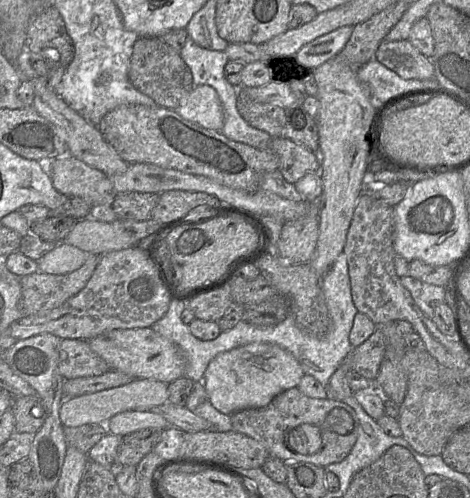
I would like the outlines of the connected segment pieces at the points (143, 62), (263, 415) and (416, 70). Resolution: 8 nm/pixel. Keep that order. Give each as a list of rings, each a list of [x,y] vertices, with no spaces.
[[[141,36],[134,42],[129,60],[129,80],[136,89],[151,97],[158,106],[168,109],[177,109],[194,87],[190,68],[179,52],[159,36]]]
[[[298,387],[280,393],[262,408],[241,410],[230,418],[233,431],[261,443],[270,456],[283,462],[309,462],[322,467],[343,461],[359,434],[359,423],[350,406],[333,398],[307,397]]]
[[[383,40],[374,58],[406,80],[435,78],[434,66],[430,58],[422,55],[409,40]]]

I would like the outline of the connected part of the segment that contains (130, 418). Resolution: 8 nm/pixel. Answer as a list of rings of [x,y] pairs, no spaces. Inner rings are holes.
[[[126,411],[111,417],[105,424],[107,433],[123,437],[132,432],[147,429],[165,429],[167,420],[160,414],[151,411]]]

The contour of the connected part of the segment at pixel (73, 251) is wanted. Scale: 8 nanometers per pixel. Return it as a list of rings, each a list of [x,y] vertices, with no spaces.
[[[64,242],[59,243],[52,251],[36,260],[38,272],[52,275],[69,274],[79,269],[88,255],[77,247]]]

